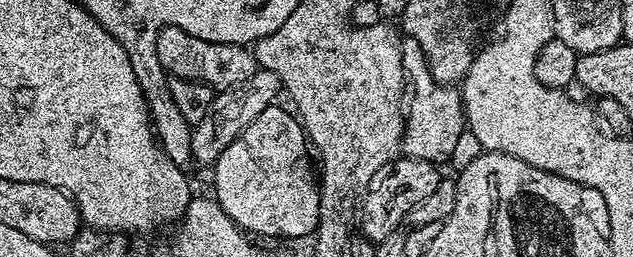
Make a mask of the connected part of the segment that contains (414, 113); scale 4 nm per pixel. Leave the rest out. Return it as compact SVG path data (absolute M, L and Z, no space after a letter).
M414 42L403 45L403 70L409 77L409 111L405 116L402 155L413 160L450 161L453 150L456 149L457 138L465 130L460 89L438 84L434 80L427 68L427 61L423 59L423 53Z

